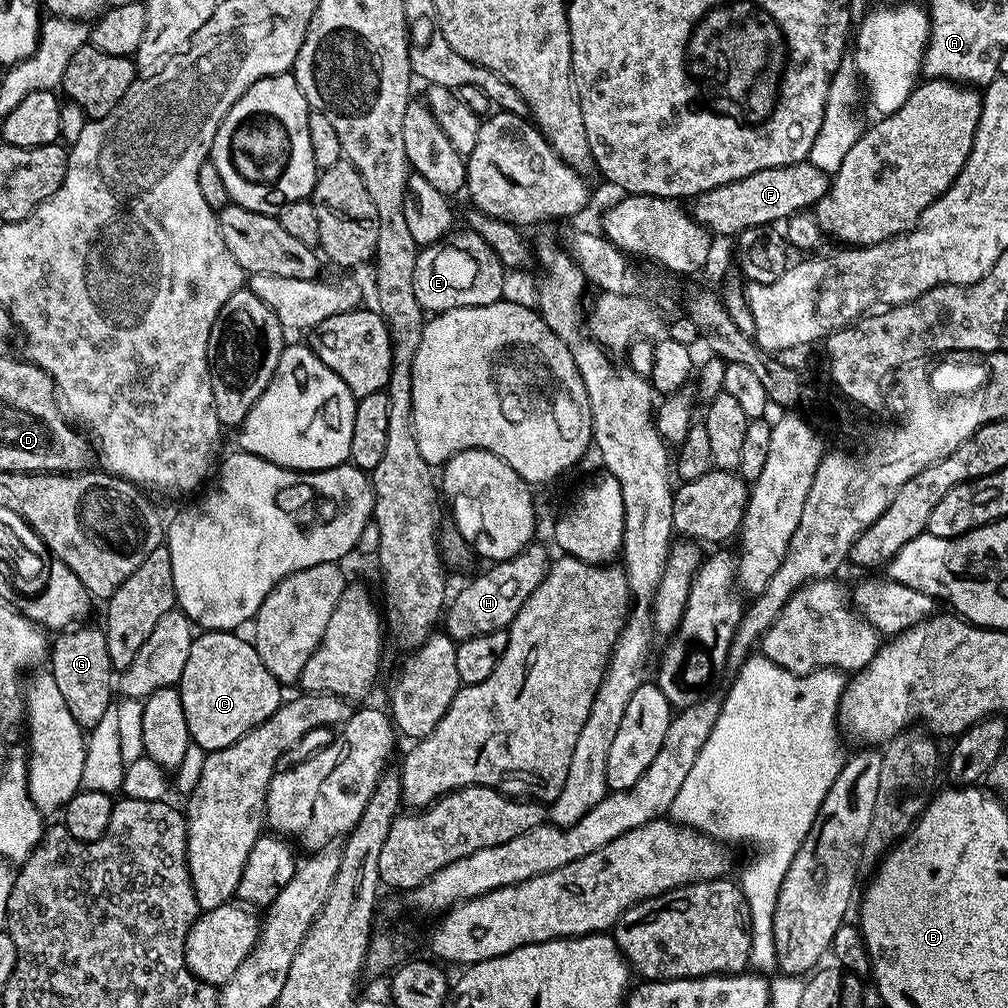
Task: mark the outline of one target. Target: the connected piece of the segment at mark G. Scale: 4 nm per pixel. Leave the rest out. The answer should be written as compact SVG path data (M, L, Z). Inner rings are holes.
M73 626L61 631L57 640L53 639L50 644L50 660L52 664L50 671L54 674L54 682L58 682L58 690L62 693L63 700L70 710L70 715L74 717L74 722L85 730L91 730L98 726L102 714L106 714L108 707L114 704L114 669L110 662L110 650L106 650L106 638L104 637L103 627L84 628L88 626Z

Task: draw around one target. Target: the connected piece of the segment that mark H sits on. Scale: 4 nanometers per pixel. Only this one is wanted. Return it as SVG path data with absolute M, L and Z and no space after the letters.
M539 542L529 544L511 560L493 563L489 572L474 577L456 597L453 595L447 601L446 611L442 616L443 631L457 642L478 638L478 634L505 631L522 610L526 598L534 594L534 590L548 573L549 563L550 555Z

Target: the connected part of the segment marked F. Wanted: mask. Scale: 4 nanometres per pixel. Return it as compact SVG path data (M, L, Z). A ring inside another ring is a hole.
M807 162L767 168L695 197L693 204L696 205L691 205L690 215L717 237L736 238L747 228L772 226L777 223L775 220L784 222L790 216L811 209L828 193L829 187L829 173Z

